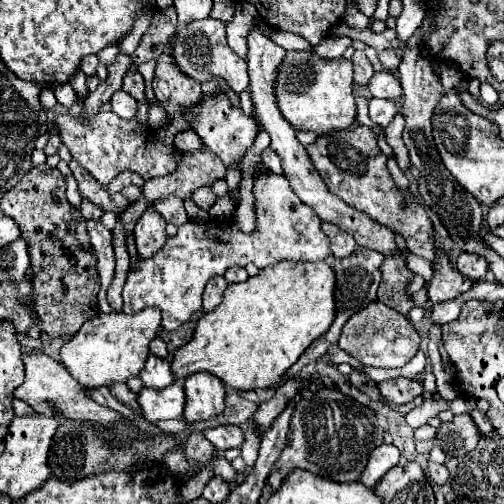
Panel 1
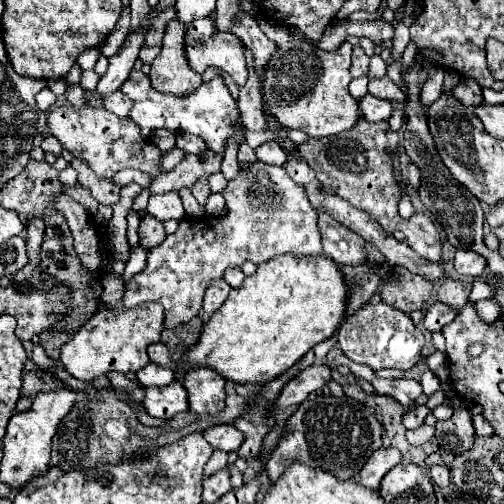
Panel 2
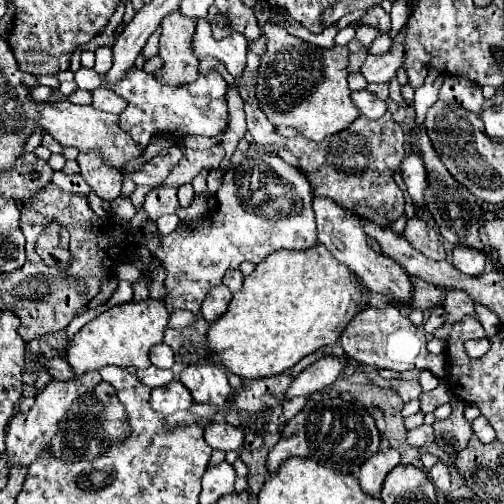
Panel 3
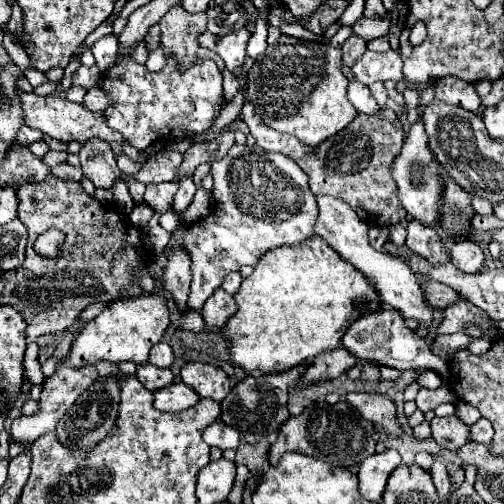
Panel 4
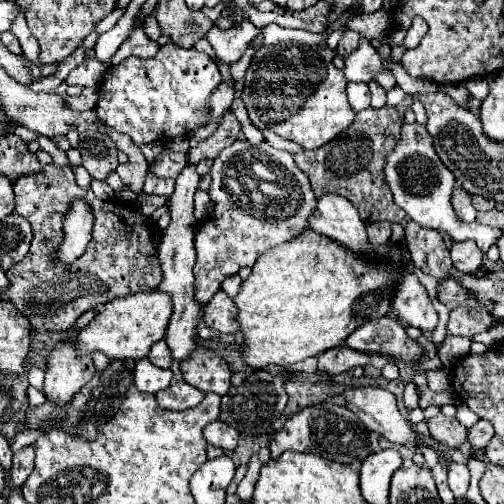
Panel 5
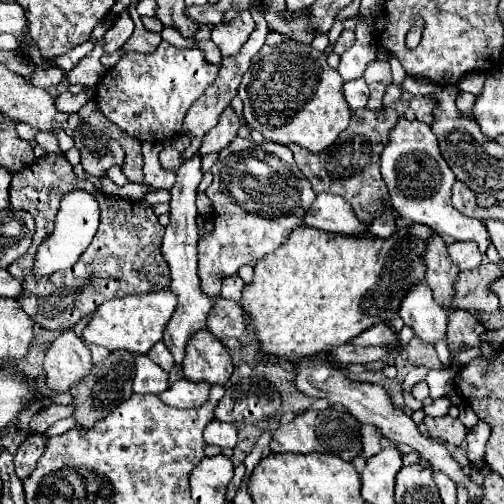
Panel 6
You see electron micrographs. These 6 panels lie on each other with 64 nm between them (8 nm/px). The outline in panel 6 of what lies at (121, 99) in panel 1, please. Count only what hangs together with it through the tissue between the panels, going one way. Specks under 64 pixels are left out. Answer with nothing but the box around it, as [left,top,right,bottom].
[56,92,90,112]

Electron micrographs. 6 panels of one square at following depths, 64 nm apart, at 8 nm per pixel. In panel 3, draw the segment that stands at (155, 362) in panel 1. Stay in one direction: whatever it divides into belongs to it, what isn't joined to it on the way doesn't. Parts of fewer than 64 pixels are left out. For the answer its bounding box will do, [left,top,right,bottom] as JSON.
[136,366,172,388]

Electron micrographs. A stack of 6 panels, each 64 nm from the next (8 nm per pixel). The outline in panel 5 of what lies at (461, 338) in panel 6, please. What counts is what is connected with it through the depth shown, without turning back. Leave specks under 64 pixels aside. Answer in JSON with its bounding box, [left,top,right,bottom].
[446,308,495,338]

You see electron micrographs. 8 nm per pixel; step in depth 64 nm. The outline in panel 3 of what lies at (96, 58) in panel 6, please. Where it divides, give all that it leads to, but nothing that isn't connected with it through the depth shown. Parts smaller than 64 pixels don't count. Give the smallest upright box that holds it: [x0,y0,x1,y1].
[76,68,102,90]

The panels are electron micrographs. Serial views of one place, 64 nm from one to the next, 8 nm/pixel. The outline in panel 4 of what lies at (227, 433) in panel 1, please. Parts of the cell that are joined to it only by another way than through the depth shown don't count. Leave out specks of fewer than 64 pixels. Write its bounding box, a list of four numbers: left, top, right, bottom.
[204,422,240,450]

